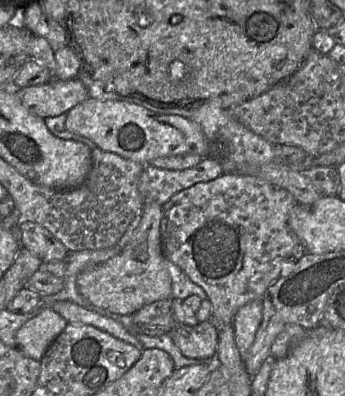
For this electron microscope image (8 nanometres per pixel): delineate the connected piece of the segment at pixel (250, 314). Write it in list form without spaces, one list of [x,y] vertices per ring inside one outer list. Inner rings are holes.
[[[252,300],[238,309],[232,325],[235,343],[242,359],[253,344],[256,331],[262,321],[262,300]]]

